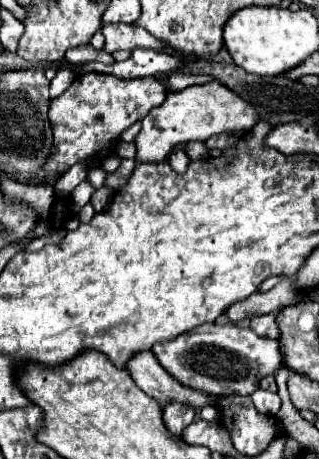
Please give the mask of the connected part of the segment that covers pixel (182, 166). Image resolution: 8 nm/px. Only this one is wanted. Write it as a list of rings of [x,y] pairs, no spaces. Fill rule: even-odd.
[[[175,151],[175,153],[171,153],[171,157],[169,157],[169,165],[171,165],[177,173],[185,173],[185,169],[187,169],[187,165],[189,165],[189,157],[185,155],[185,151]]]

